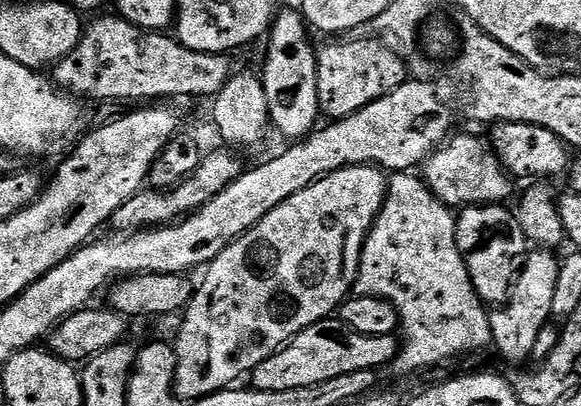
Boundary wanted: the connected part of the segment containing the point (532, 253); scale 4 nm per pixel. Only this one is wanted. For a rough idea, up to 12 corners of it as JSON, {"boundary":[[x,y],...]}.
{"boundary":[[530,250],[507,302],[488,312],[509,363],[538,350],[553,313],[558,256]]}

